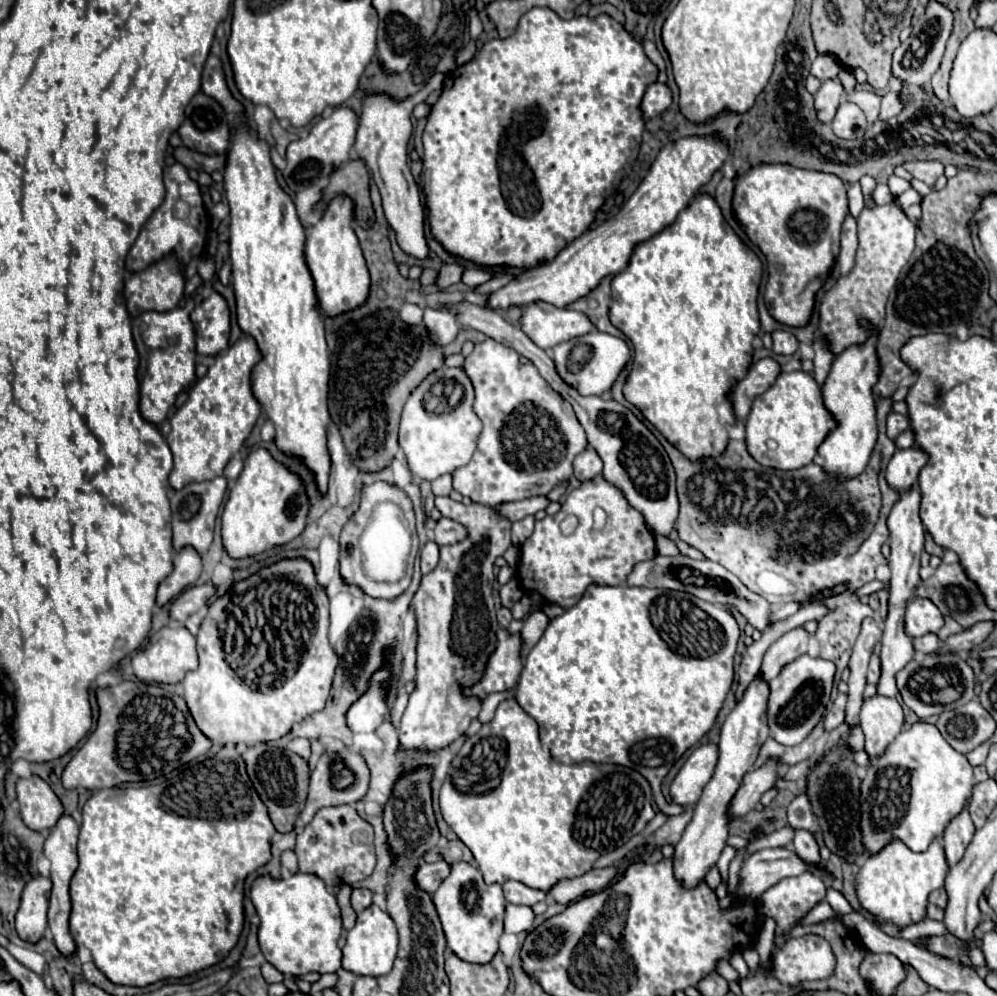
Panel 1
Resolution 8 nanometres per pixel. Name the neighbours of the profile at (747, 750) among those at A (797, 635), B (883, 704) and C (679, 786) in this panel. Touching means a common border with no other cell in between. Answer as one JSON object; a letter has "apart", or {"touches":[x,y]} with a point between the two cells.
{"A":{"touches":[762,679]},"B":"apart","C":{"touches":[711,777]}}

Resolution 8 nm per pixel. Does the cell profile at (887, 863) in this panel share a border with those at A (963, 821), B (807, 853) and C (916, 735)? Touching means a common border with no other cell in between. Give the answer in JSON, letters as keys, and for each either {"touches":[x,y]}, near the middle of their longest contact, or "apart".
{"A":{"touches":[944,852]},"B":"apart","C":{"touches":[905,844]}}

